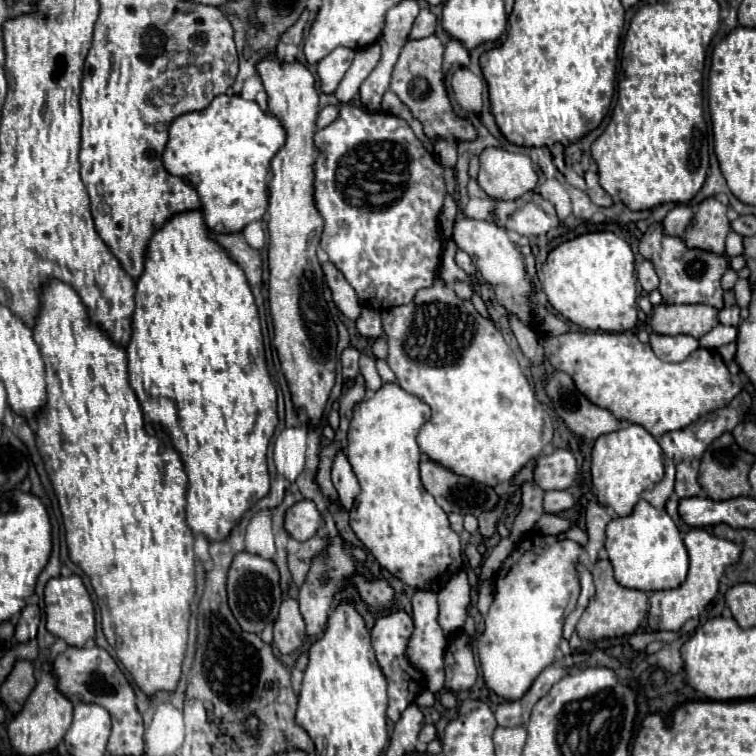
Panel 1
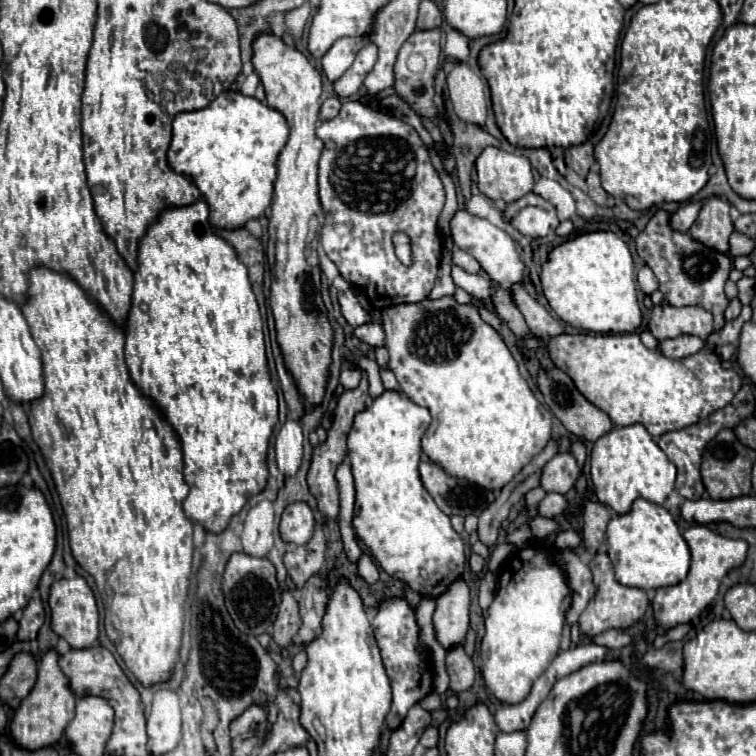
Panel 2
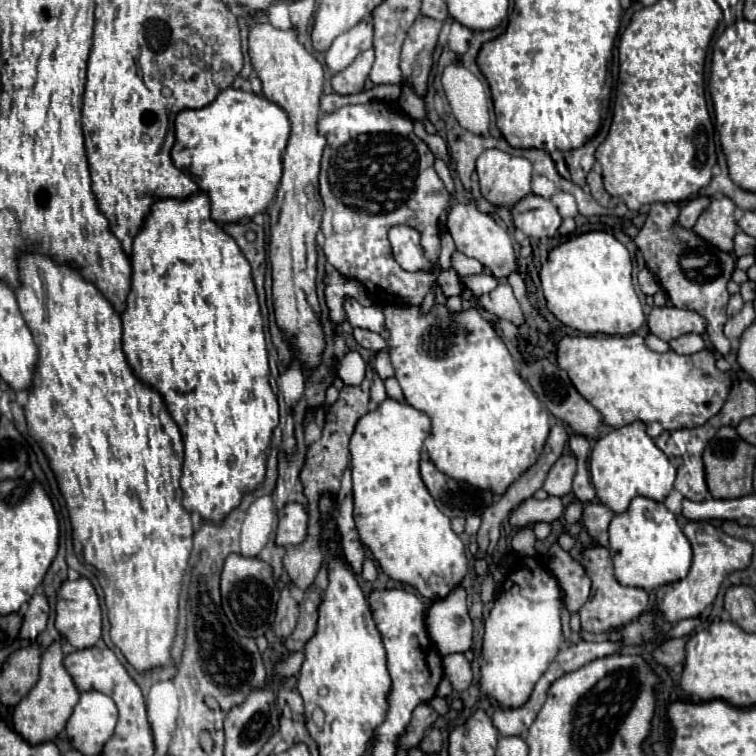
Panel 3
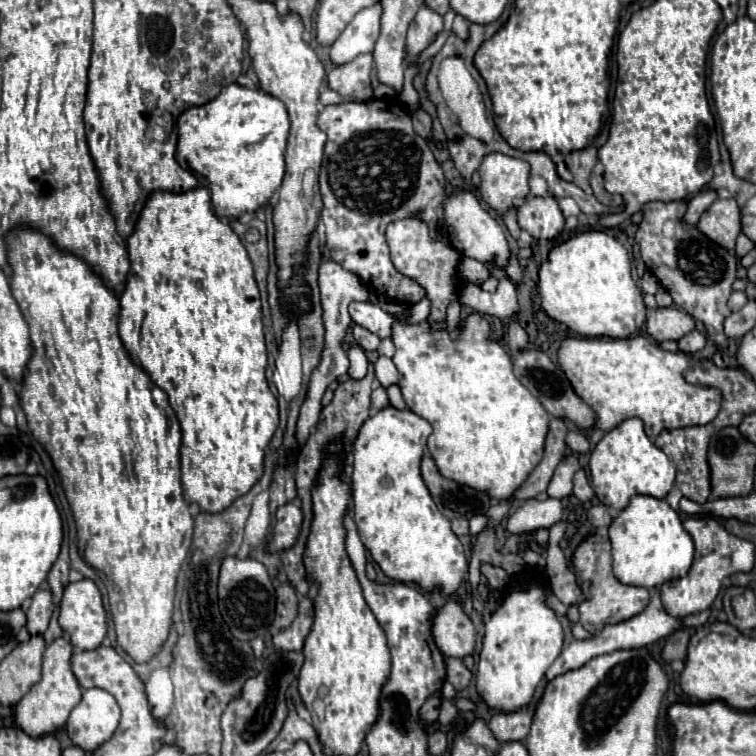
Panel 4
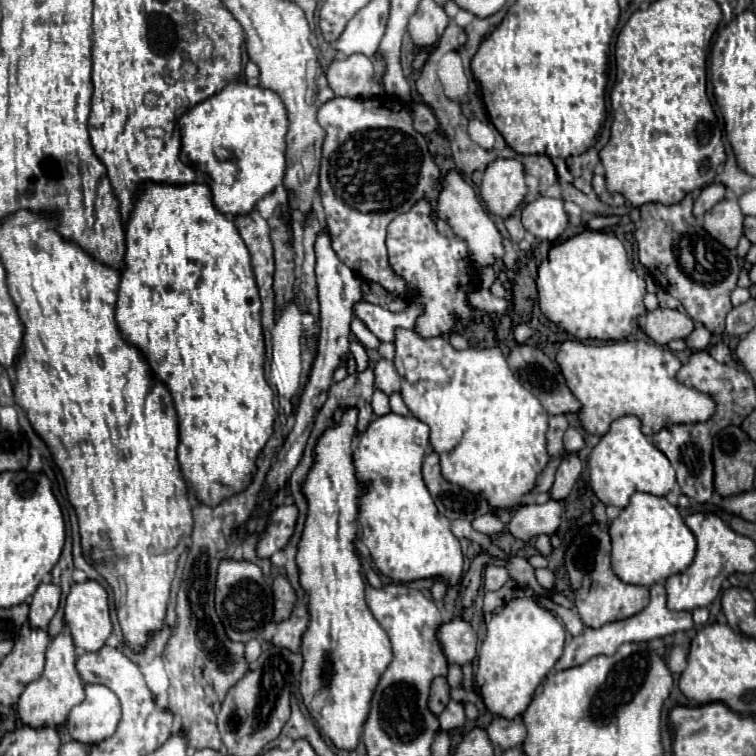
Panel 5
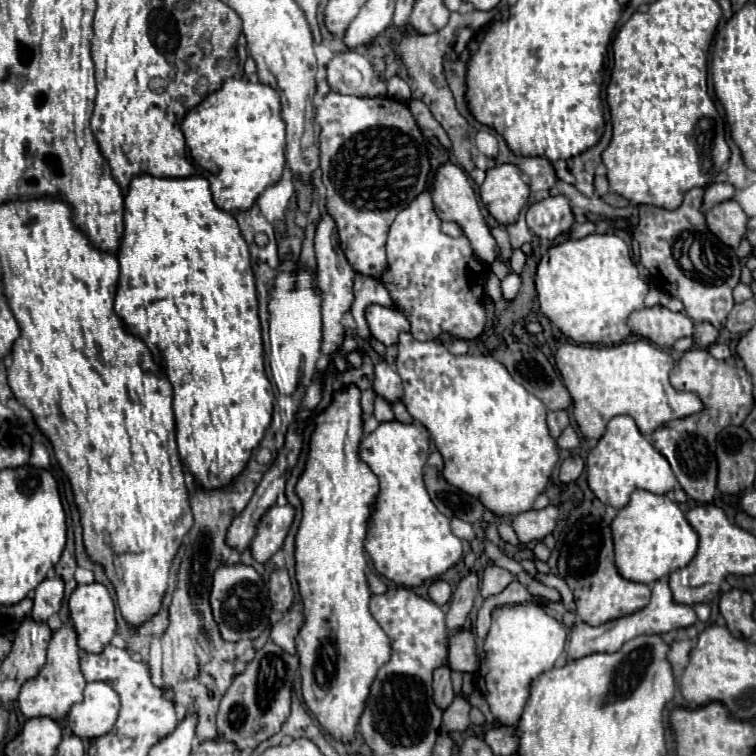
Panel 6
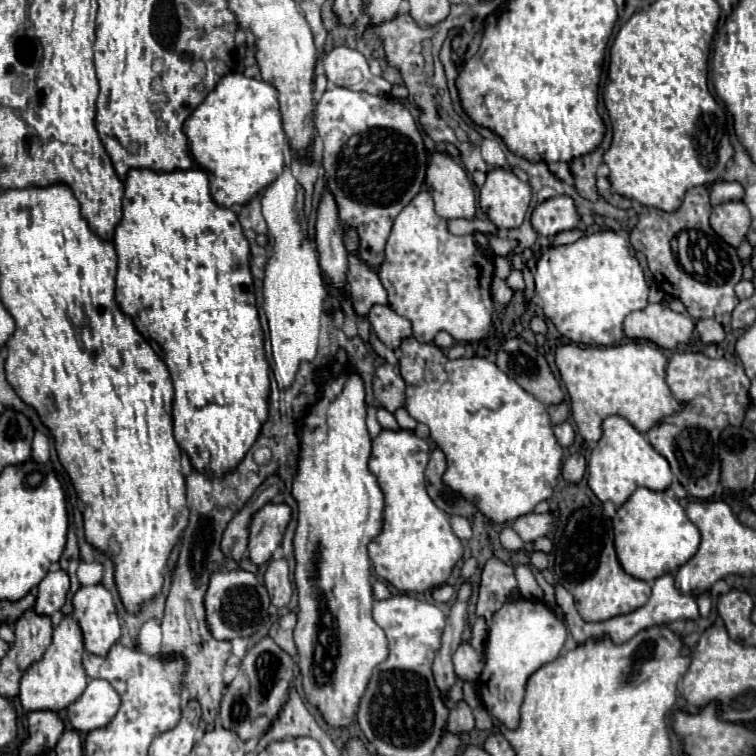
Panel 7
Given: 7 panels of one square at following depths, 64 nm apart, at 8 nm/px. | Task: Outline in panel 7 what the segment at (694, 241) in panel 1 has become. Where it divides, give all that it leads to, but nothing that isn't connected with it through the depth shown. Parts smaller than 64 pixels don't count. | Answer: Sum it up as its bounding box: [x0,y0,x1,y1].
[710,202,750,248]

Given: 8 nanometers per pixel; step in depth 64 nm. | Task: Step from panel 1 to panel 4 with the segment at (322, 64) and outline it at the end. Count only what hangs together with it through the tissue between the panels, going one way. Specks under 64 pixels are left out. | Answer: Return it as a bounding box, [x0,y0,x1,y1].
[330,4,380,66]

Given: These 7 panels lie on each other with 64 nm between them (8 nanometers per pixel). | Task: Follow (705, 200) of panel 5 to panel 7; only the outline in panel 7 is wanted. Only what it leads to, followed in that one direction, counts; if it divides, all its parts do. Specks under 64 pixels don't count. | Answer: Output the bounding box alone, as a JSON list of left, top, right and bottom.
[710,182,744,206]

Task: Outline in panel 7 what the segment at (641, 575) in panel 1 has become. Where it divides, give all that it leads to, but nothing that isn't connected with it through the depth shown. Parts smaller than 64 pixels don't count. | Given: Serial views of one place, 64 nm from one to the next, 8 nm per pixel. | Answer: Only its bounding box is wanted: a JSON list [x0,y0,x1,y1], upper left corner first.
[612,488,700,582]

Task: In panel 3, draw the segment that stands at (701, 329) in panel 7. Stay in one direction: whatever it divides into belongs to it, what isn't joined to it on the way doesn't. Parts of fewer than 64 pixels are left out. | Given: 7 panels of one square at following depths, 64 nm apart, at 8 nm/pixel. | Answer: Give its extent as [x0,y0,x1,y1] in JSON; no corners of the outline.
[668,334,704,354]

